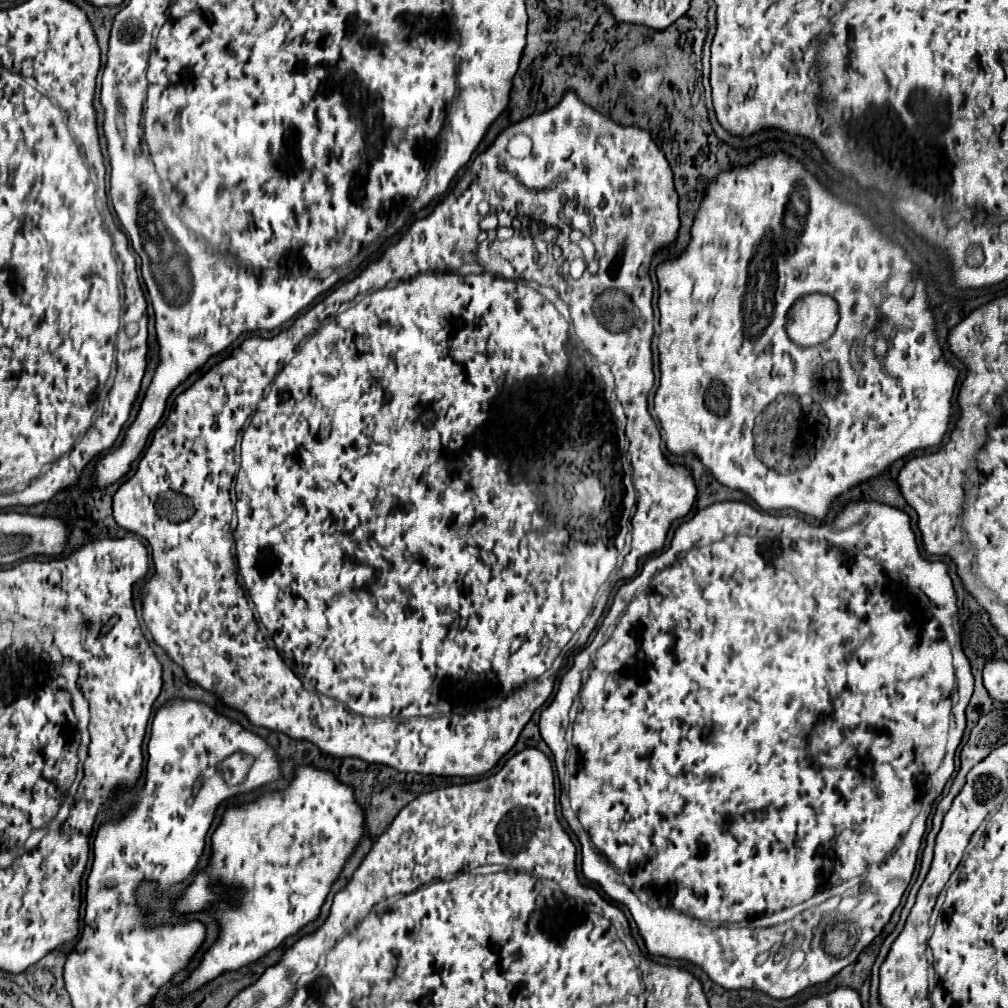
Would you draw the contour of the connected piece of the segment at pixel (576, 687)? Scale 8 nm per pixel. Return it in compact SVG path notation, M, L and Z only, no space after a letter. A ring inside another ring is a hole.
M852 500L852 502L848 502L848 504L842 508L842 512L840 512L832 522L826 522L826 524L822 524L822 526L812 526L812 524L808 524L802 517L795 514L783 513L783 515L774 515L764 511L760 512L756 508L750 506L750 504L746 504L746 502L714 502L714 504L710 504L710 506L702 508L702 510L698 510L698 512L694 514L694 518L682 522L682 524L674 530L672 544L670 544L668 550L664 550L664 552L658 554L656 558L648 560L648 562L644 564L644 568L642 568L640 574L636 574L632 580L624 582L624 584L618 588L618 592L616 592L616 596L614 596L614 600L612 600L612 606L610 606L608 614L604 616L604 620L602 620L602 624L600 624L600 628L598 628L598 632L596 632L592 644L586 646L586 650L582 650L582 652L574 658L572 668L570 668L570 670L562 676L562 680L560 680L560 686L558 686L558 692L556 692L554 700L552 700L550 706L546 706L546 710L542 710L542 714L540 714L540 732L542 732L542 738L544 738L544 742L548 744L548 748L550 748L552 754L554 754L556 766L566 766L566 768L568 768L568 774L570 774L570 794L568 794L568 796L572 796L572 808L570 808L570 802L566 802L566 796L560 798L560 804L562 804L562 814L564 814L564 818L568 820L572 832L574 832L574 834L578 836L578 840L580 840L580 846L582 846L582 872L584 872L584 876L586 876L588 880L600 884L600 888L602 888L612 900L622 902L622 904L630 910L630 914L632 914L632 918L636 920L638 930L640 930L640 934L642 934L642 938L644 938L646 948L648 948L650 954L698 964L698 966L710 976L710 980L712 980L714 984L722 986L724 990L742 990L742 988L744 988L744 990L758 990L758 992L764 992L764 994L768 994L768 996L772 996L772 998L776 998L776 1000L786 1000L786 998L796 996L798 992L802 992L802 990L808 988L808 986L814 986L814 984L820 984L820 982L830 980L830 978L832 978L834 974L838 974L842 968L846 968L848 964L852 964L852 962L858 958L858 954L882 932L882 928L888 924L892 912L894 912L896 906L900 904L902 892L904 892L906 886L910 884L910 878L912 878L912 872L914 872L914 866L916 866L916 856L918 856L918 850L920 850L920 844L922 844L926 830L926 816L929 815L929 813L926 812L926 808L922 806L922 788L924 788L924 782L937 771L939 772L938 774L940 774L938 775L939 778L942 778L942 782L944 782L942 784L945 785L950 775L954 772L954 752L956 752L956 748L958 748L958 744L960 744L960 740L962 740L964 728L966 728L964 710L966 710L966 706L968 706L968 702L970 702L972 688L974 688L974 676L972 676L972 672L970 672L970 662L966 660L966 656L964 656L962 646L958 644L958 640L960 640L958 608L956 608L956 594L954 594L954 588L952 588L952 580L950 580L950 576L948 576L948 568L946 568L944 562L930 562L930 560L924 560L924 558L920 556L918 546L916 546L916 538L914 538L914 534L912 534L912 530L910 530L910 518L908 518L906 512L902 512L902 510L898 510L898 508L892 508L892 506L886 506L886 504L878 504L878 502ZM930 602L932 602L936 608L942 608L942 610L950 612L950 618L940 618L948 642L944 640L944 632L942 632L942 628L940 628L940 622L938 622L938 620L934 618L934 614L930 612ZM590 660L592 660L594 666L592 666L592 670L590 670L590 674L588 674L586 684L582 686L582 682L580 682L582 670L590 664ZM954 670L956 670L956 692L958 692L958 702L956 702L954 708L952 708ZM576 696L580 698L580 710L578 710L576 720L574 720L574 724L572 724L572 726L574 726L574 728L572 728L574 734L572 734L572 738L570 738L570 742L568 742L568 740L566 740L566 730L568 730L568 724L570 724L568 712L570 712L570 706L572 706L572 702L574 702ZM580 824L582 824L584 830L588 832L588 836L590 836L590 840L594 842L594 846L596 846L608 860L606 860L604 856L600 856L600 852L592 846L592 842L588 842L586 832L582 830ZM618 870L630 874L632 886L628 886L628 884L624 882L624 876L622 876ZM841 902L843 907L849 909L853 908L850 919L858 926L860 934L858 934L856 944L852 946L852 950L850 950L846 956L838 956L838 958L836 958L836 956L828 954L828 952L822 948L822 940L824 940L822 928L816 930L816 938L813 938L813 934L816 926L818 926L818 922L820 922L827 913L830 912L830 918L838 918L838 916L840 916ZM789 929L795 930L796 936L803 935L804 938L808 938L810 941L812 938L810 948L808 948L808 952L806 952L806 958L804 958L802 966L796 968L796 970L792 970L792 972L784 972L786 962L778 962L778 964L776 964L772 958L768 958L762 966L758 966L758 964L754 962L756 954L758 954L758 952L770 952L773 945L782 942L785 932Z

